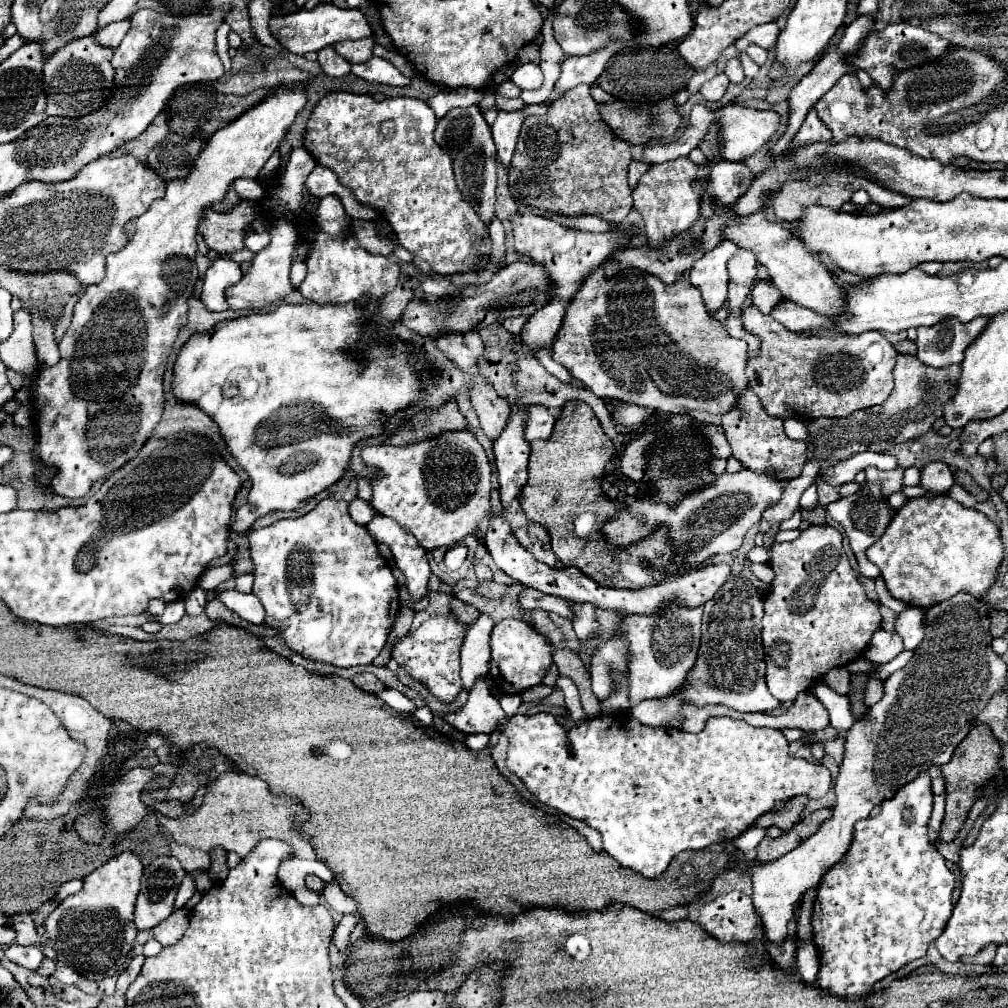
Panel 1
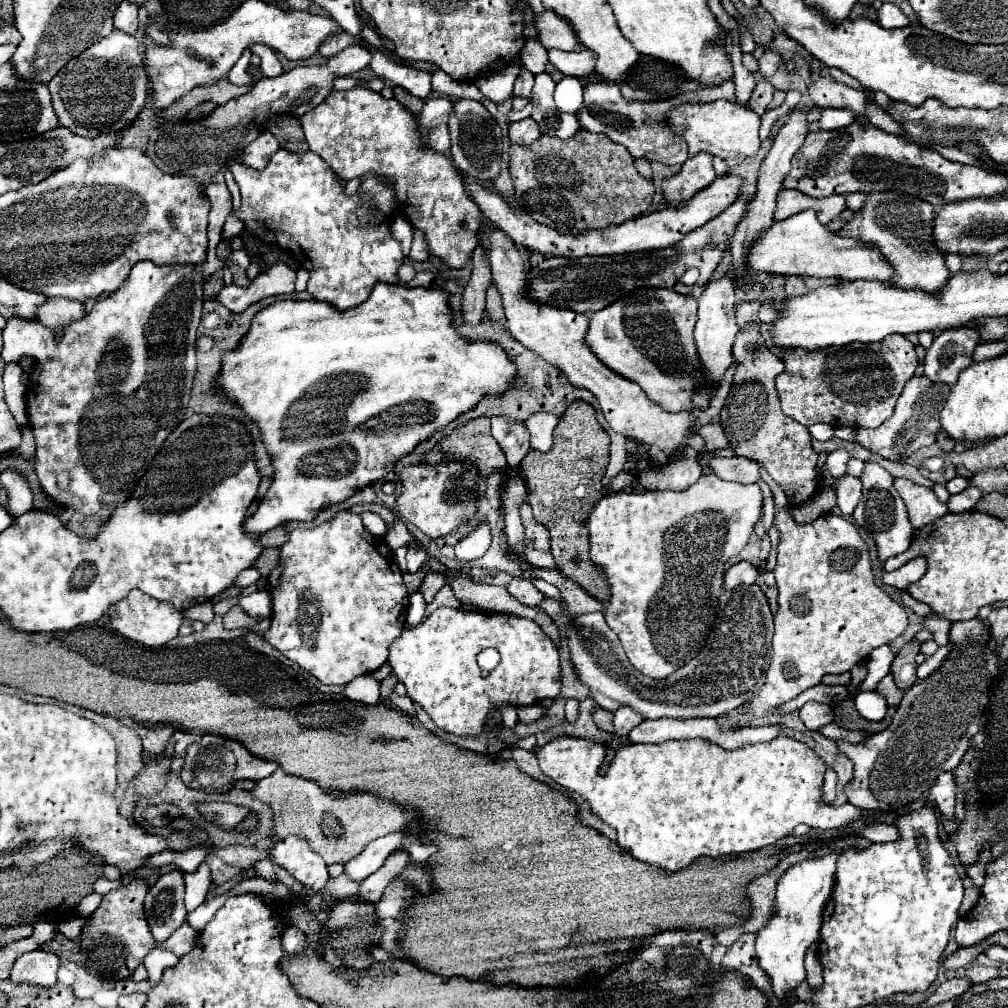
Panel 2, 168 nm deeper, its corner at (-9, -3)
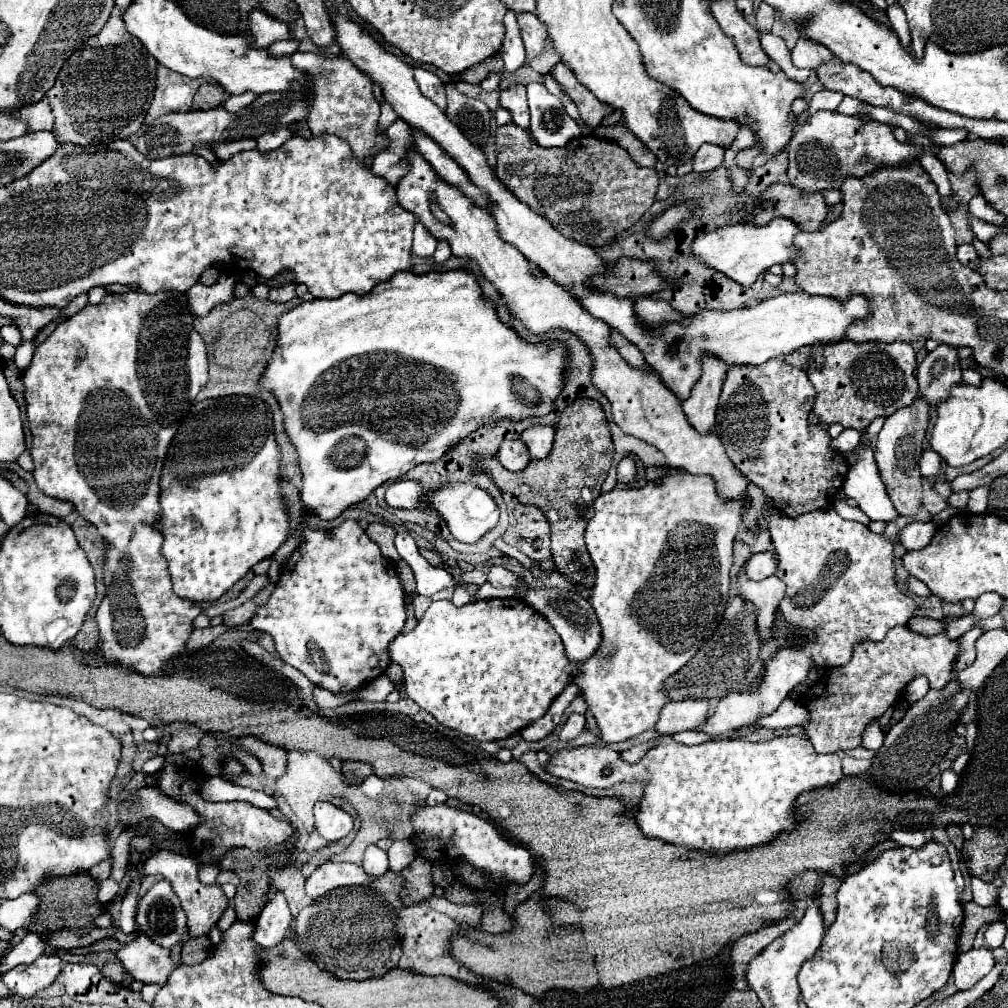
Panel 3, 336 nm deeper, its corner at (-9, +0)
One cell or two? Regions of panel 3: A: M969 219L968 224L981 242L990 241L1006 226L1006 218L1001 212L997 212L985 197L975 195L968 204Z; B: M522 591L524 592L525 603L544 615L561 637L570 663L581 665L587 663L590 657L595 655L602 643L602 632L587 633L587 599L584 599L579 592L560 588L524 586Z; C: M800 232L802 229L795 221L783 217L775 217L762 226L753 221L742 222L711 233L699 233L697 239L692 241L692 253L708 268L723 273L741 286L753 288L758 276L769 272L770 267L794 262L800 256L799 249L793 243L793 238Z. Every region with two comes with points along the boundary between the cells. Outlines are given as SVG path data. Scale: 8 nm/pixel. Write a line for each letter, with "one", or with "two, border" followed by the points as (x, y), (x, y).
A: two, border (970, 214), (986, 221), (1001, 228)
B: one
C: one

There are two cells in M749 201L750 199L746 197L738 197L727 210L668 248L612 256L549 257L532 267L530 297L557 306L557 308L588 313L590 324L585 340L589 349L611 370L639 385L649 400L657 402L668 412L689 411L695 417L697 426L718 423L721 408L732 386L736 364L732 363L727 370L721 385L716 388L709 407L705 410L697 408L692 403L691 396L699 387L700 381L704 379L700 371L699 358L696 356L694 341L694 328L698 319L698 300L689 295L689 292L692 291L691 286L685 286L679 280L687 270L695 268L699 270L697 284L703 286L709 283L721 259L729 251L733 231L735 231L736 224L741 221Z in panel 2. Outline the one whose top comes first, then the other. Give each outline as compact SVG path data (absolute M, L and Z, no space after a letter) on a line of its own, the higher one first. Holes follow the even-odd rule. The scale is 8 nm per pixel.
M738 197L727 210L668 248L612 256L549 257L532 267L530 297L557 308L590 314L607 308L619 300L619 297L637 288L665 288L689 295L692 291L691 286L685 286L680 282L681 276L690 268L695 268L699 270L697 284L703 286L709 283L721 259L729 251L733 231L736 224L741 221L749 201L746 197Z
M643 287L619 297L614 304L589 315L589 331L587 331L585 340L589 349L595 353L599 360L603 361L603 364L626 377L627 380L635 382L644 390L649 400L657 402L661 408L667 409L668 412L689 411L695 417L697 426L720 421L719 414L731 389L736 364L732 363L727 370L721 385L716 388L709 407L705 410L697 408L692 403L691 396L699 387L700 381L704 379L702 371L700 371L699 358L696 356L694 341L694 328L698 319L698 300L691 295L679 294L675 290Z

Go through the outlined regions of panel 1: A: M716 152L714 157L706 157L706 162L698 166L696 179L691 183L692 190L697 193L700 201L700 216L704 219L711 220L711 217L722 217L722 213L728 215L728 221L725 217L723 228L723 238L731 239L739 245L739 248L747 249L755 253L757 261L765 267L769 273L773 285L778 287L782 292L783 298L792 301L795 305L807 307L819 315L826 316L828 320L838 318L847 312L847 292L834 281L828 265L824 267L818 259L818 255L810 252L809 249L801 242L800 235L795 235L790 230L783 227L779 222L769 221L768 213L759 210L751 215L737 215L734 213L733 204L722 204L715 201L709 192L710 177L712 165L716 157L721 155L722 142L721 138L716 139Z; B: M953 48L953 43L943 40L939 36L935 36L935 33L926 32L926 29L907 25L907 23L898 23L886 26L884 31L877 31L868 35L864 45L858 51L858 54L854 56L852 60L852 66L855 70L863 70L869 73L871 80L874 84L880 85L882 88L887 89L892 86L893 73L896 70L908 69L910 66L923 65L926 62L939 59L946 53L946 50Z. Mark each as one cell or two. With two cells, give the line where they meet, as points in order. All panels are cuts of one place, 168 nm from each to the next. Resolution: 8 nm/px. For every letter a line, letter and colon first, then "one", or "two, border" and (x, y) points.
A: one
B: one

